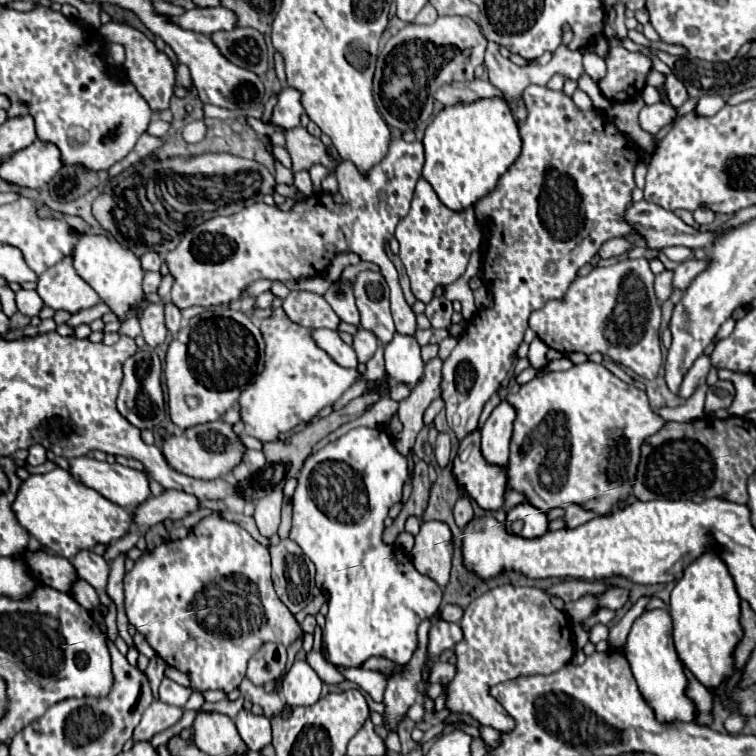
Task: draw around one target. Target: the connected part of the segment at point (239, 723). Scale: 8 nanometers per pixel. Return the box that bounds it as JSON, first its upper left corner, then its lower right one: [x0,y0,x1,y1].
[236,710,272,750]

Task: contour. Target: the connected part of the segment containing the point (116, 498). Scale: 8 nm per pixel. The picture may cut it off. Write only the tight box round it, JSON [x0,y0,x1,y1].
[70,456,150,510]

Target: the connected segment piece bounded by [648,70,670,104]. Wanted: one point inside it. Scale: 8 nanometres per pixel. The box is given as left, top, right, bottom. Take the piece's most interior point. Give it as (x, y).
(655, 79)

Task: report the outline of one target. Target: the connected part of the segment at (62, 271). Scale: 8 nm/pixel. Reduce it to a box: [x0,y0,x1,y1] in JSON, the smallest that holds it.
[36,256,100,314]

